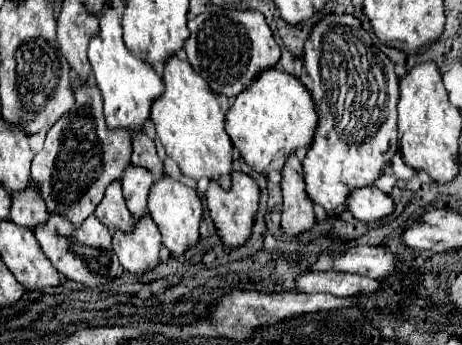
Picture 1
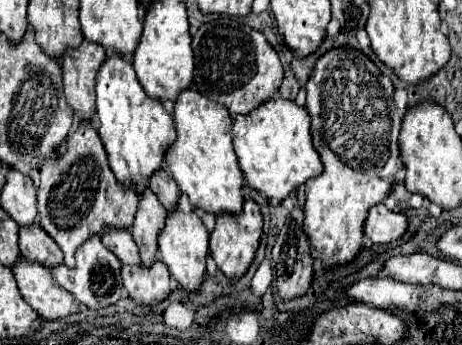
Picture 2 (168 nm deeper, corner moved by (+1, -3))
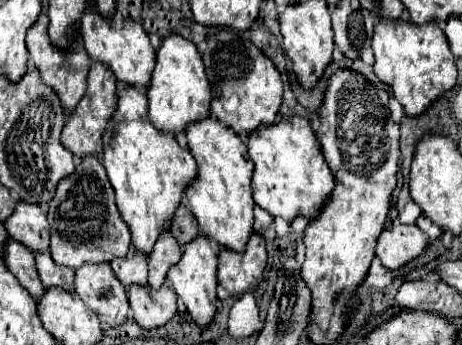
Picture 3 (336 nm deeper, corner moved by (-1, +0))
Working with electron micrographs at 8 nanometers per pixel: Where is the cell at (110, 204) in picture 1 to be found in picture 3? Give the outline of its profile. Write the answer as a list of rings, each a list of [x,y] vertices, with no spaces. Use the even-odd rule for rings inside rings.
[[[133,250],[123,258],[113,258],[111,268],[125,286],[147,284],[147,256],[139,250]]]

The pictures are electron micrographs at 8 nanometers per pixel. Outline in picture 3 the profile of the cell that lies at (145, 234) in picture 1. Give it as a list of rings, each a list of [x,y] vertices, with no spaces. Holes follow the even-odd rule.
[[[133,284],[129,288],[129,304],[131,316],[141,328],[163,326],[177,312],[177,296],[165,284],[159,290],[153,290],[149,284]]]

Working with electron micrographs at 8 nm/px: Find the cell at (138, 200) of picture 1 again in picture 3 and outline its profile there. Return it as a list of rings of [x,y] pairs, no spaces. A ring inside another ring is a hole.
[[[163,230],[149,254],[149,284],[153,288],[165,284],[167,268],[179,262],[179,256],[181,256],[181,248],[175,234],[171,230]]]

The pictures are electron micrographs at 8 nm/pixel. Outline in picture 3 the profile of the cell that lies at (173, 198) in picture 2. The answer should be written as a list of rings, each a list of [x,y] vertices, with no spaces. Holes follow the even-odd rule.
[[[183,204],[177,206],[177,210],[173,214],[173,220],[171,220],[171,226],[173,226],[171,230],[177,234],[177,240],[179,240],[181,248],[183,248],[183,244],[187,244],[187,240],[193,240],[199,234],[195,216]]]

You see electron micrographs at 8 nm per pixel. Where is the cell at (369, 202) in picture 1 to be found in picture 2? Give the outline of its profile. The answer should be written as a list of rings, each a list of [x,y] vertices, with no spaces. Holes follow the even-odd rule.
[[[383,203],[375,205],[369,211],[365,221],[365,235],[371,239],[373,245],[387,245],[397,241],[407,231],[407,217],[405,213],[393,213]]]

